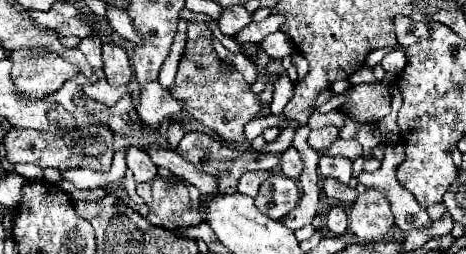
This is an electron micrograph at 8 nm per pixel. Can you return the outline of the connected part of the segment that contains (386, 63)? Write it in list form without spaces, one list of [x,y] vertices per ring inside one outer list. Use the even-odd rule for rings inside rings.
[[[401,49],[389,51],[389,53],[383,57],[383,61],[381,61],[383,69],[385,69],[387,73],[393,73],[393,75],[399,75],[399,73],[403,71],[405,63],[407,63],[407,59],[405,59],[405,53],[403,53]]]

